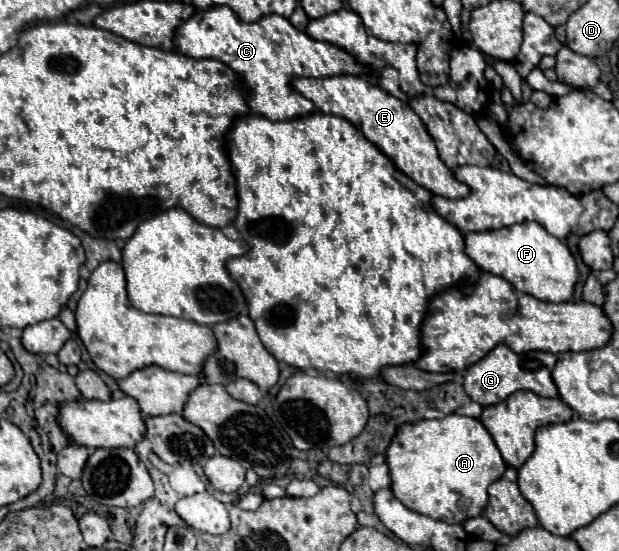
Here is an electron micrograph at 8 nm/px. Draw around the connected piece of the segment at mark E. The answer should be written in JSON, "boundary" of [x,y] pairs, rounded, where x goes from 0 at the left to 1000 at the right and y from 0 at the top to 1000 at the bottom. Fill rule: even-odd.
{"boundary":[[[586,138],[477,142],[473,156],[480,167],[499,178],[515,203],[551,211],[574,225],[574,232],[580,232],[593,254],[599,254],[648,312],[664,319],[677,338],[719,359],[754,359],[761,352],[761,341],[742,330],[712,290],[703,254],[693,247],[683,218],[661,189],[625,171],[616,156],[596,149]]]}

